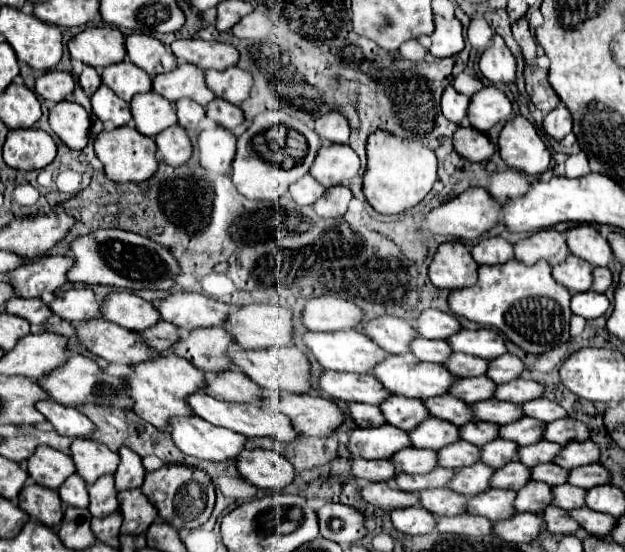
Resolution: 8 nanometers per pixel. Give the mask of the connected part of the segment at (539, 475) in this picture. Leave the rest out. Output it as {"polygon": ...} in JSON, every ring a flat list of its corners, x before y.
{"polygon":[[541,463,541,465,531,467,531,479,533,481,543,481,543,483,555,487,555,485,565,483,567,471,561,469,559,465,555,465,555,463]]}

